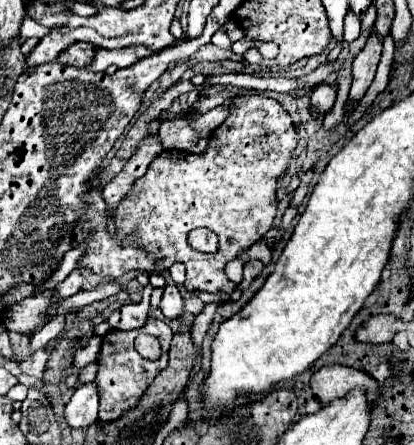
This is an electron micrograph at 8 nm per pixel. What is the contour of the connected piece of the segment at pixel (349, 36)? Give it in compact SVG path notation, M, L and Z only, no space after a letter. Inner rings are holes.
M345 16L345 32L343 32L343 42L353 44L361 34L359 20L355 16Z

